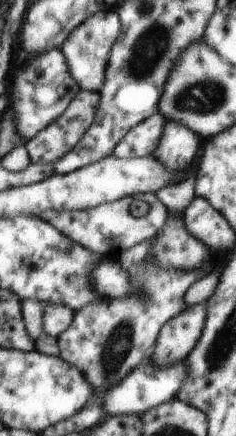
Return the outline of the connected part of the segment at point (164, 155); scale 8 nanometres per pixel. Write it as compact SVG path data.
M165 119L164 132L153 156L168 167L168 171L182 171L190 161L195 159L196 152L201 148L203 140L196 137L186 125Z

